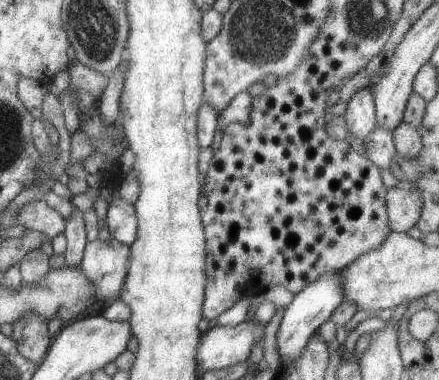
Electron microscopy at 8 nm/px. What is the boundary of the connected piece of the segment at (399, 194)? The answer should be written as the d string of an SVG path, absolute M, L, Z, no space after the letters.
M399 181L387 189L386 210L388 226L395 233L406 233L419 221L422 210L421 193L413 183Z

